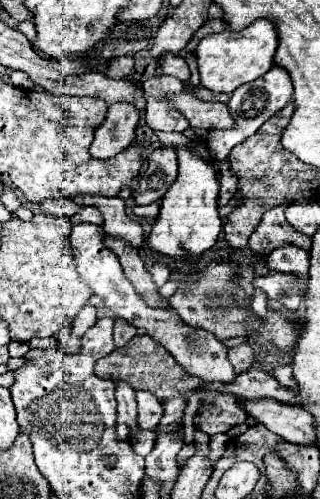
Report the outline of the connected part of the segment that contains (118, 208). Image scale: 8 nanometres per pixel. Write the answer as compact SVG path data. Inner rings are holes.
M75 195L71 197L77 205L81 207L97 207L99 213L103 215L105 223L103 229L113 235L113 237L121 237L125 241L129 241L133 247L141 247L145 237L143 237L143 227L133 221L131 217L127 217L125 213L125 201L121 197L101 197L101 195Z

